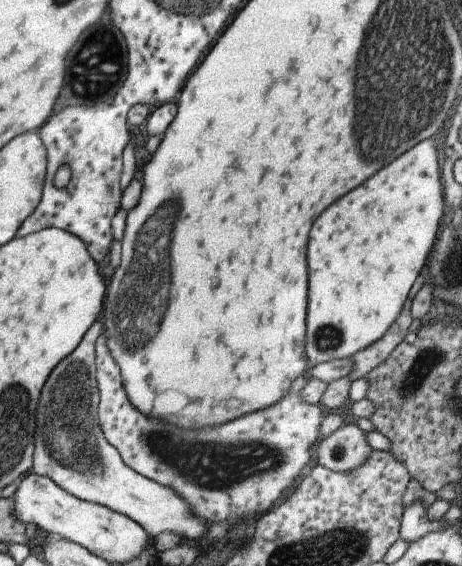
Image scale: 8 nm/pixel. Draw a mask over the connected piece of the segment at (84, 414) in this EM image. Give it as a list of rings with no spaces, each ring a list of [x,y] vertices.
[[[96,321],[92,330],[82,338],[80,344],[48,376],[36,416],[36,436],[31,473],[50,478],[57,486],[81,500],[95,503],[134,520],[152,538],[164,532],[176,532],[185,542],[196,541],[204,535],[205,521],[190,513],[189,505],[170,488],[132,471],[120,457],[118,450],[103,436],[99,424],[99,392],[96,376],[96,340],[102,332],[102,324]]]

